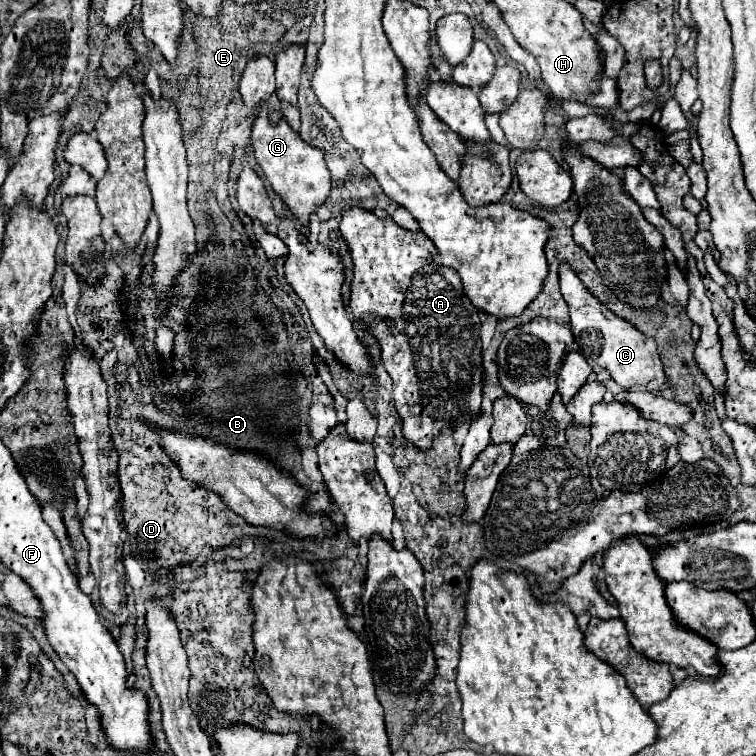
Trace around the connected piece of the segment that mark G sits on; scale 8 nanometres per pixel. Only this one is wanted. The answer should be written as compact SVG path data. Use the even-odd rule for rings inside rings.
M260 109L254 125L252 125L252 147L256 153L256 161L262 167L272 189L286 201L290 211L298 217L298 221L308 223L308 217L318 209L318 205L330 193L330 173L324 161L324 151L308 145L288 123L280 119L272 123L268 119L268 109Z

